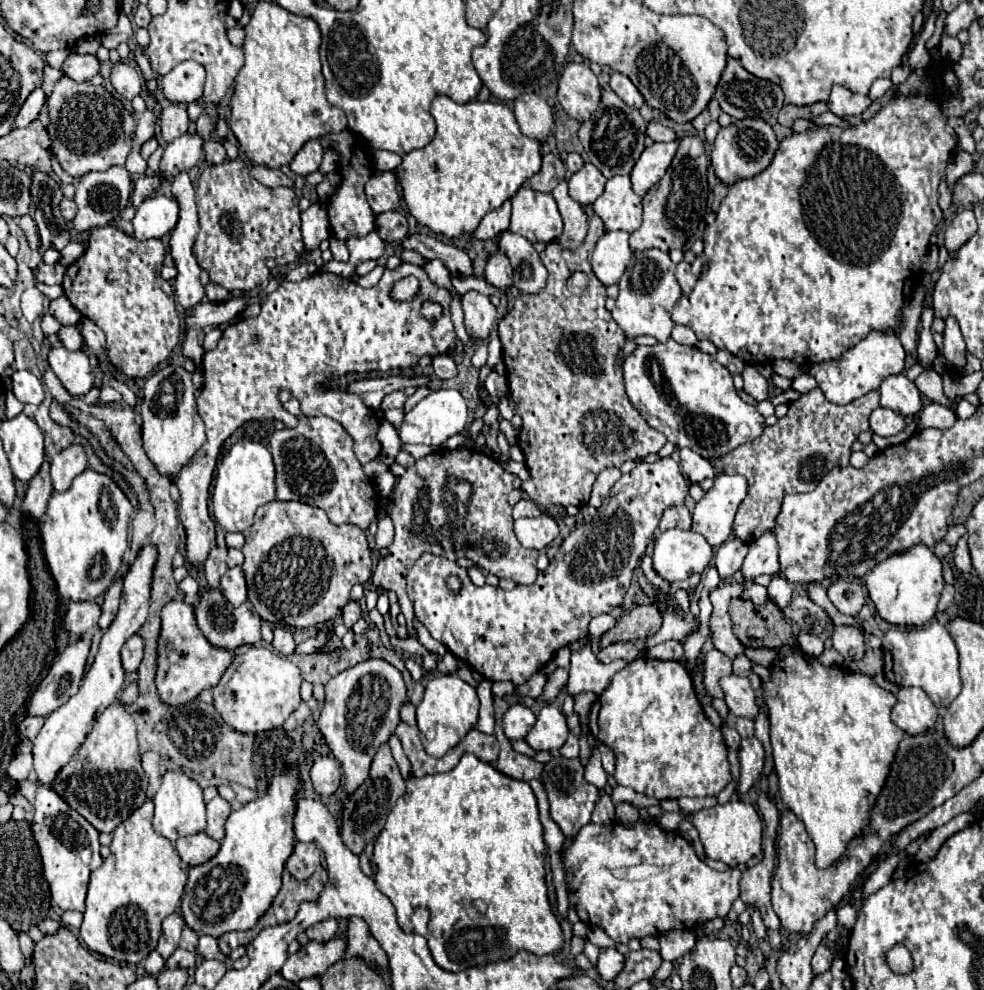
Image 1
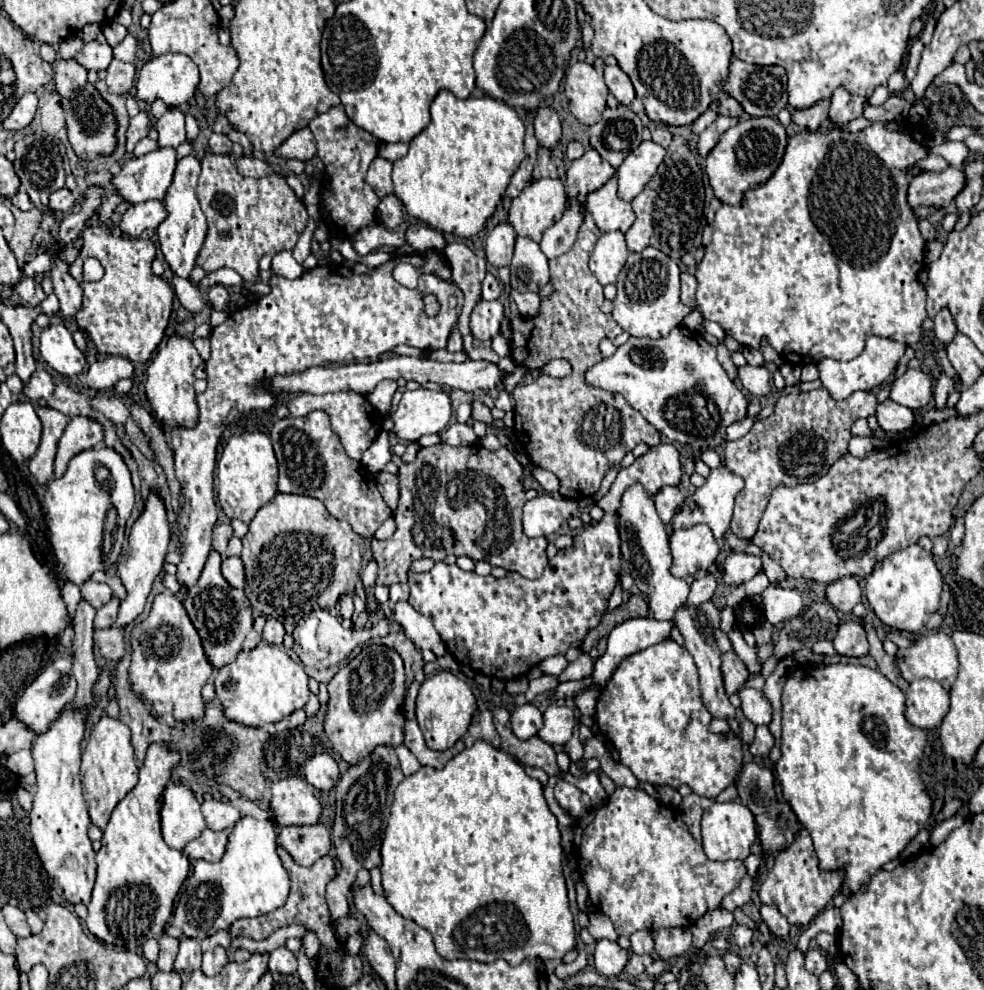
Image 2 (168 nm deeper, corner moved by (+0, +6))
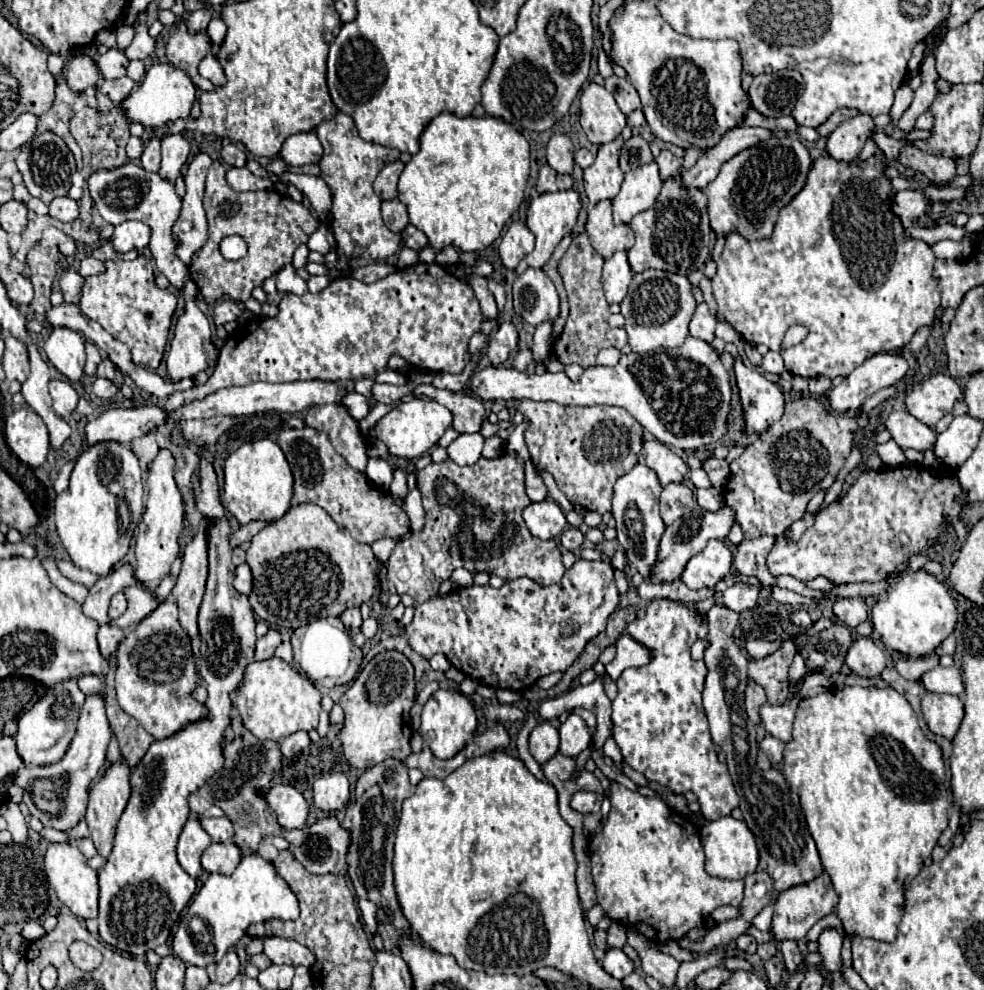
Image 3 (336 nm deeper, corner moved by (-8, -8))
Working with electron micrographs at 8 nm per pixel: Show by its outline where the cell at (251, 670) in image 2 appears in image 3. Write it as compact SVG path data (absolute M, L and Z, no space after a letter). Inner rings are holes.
M270 658L246 666L240 686L232 692L232 706L236 708L242 724L258 740L280 740L298 730L310 732L318 726L320 690L302 674L292 670L284 660Z

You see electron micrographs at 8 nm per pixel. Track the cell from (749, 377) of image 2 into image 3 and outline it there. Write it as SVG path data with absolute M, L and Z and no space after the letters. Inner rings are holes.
M736 360L734 374L740 388L746 430L760 434L782 416L784 394L774 382L760 376L754 368L748 368L742 360Z

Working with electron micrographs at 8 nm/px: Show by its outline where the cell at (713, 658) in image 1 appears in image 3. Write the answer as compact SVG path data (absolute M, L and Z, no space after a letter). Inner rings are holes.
M748 680L748 686L746 686L746 714L750 718L752 724L758 724L760 722L760 716L758 716L758 708L766 702L766 694L764 694L764 688L758 686L754 680Z

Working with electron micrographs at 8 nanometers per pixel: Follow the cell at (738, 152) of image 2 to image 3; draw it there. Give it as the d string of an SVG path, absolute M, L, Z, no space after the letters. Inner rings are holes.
M790 136L770 138L742 150L740 154L724 162L716 180L712 180L704 190L708 194L708 214L712 230L718 236L726 236L730 230L736 230L748 240L766 238L772 232L780 208L784 208L802 190L810 164L812 158L796 136L792 136L792 142Z

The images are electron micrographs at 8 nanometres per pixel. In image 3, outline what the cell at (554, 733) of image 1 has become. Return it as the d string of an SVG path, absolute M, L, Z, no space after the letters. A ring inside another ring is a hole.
M570 714L566 722L560 724L558 732L560 732L560 754L570 758L576 758L592 742L590 730L578 714Z

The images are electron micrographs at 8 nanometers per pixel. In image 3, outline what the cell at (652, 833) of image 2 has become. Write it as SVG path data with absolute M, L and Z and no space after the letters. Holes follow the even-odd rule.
M612 782L610 804L612 808L602 832L598 832L590 842L596 900L610 920L620 922L626 928L638 928L638 932L648 940L664 944L668 940L680 940L692 928L706 922L718 906L740 906L744 898L744 880L722 880L710 876L704 870L704 850L696 826L692 832L692 826L680 814L672 812L666 802L642 796L618 782Z

